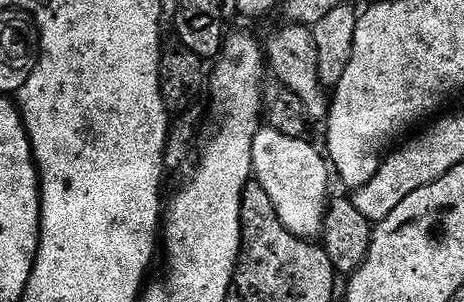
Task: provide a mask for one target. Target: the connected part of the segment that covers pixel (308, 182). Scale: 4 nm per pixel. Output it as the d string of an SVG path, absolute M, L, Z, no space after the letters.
M263 126L258 129L256 142L252 142L252 166L254 167L253 179L260 186L264 186L268 198L272 198L272 206L280 222L284 222L286 229L303 238L314 238L321 233L328 201L332 196L330 193L332 168L327 157L319 149L318 153L308 141L309 139L306 138L288 138L288 134L280 134L280 130Z

